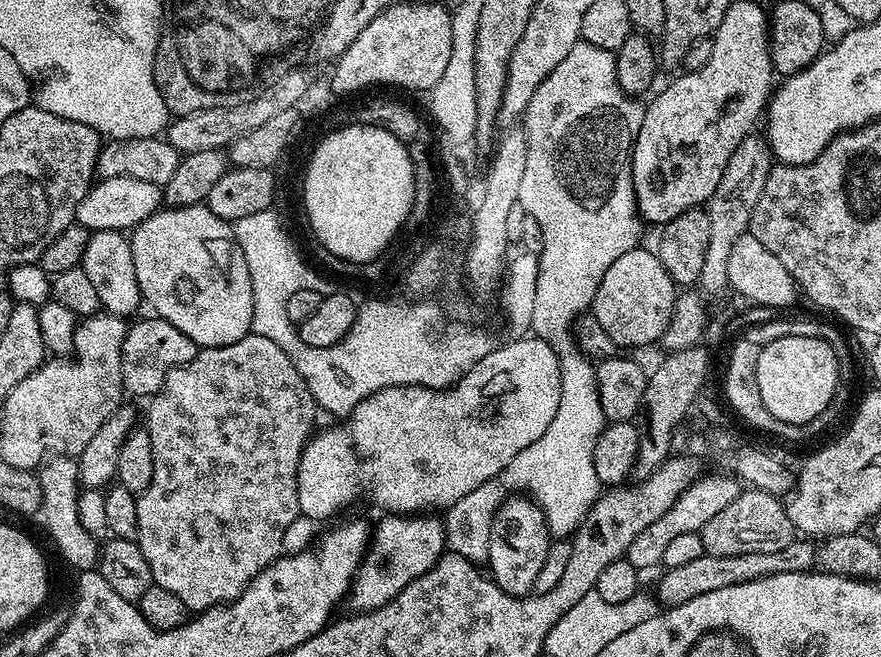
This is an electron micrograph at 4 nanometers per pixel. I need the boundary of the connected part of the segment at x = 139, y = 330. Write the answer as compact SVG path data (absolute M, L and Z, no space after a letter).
M151 318L133 323L128 329L126 338L122 342L122 382L123 391L132 396L155 397L161 386L166 382L166 374L183 364L189 364L195 358L198 345L178 326L169 320Z

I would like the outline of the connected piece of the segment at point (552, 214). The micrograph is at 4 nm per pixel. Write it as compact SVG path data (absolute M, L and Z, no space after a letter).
M576 44L554 70L534 90L534 98L526 106L522 117L522 129L526 140L526 170L523 171L519 202L542 226L542 250L539 252L538 286L535 291L534 314L531 331L544 340L560 360L562 394L558 414L546 428L546 434L538 442L530 442L522 454L508 463L503 472L492 480L482 482L470 494L458 498L454 507L447 509L444 523L444 543L448 552L465 556L480 566L487 561L490 550L492 518L497 508L509 495L510 490L519 490L536 501L544 511L549 526L572 524L579 526L588 509L601 495L602 485L595 473L594 448L606 419L599 400L596 384L596 369L593 361L581 352L573 336L573 323L577 317L592 307L592 299L610 266L630 250L641 247L640 227L642 221L636 210L636 195L632 181L632 147L642 126L645 105L637 97L628 96L618 84L615 55L593 44Z

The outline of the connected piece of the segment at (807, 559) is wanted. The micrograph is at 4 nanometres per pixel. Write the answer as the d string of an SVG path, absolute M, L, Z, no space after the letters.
M804 538L793 540L786 550L778 550L770 554L734 554L733 556L704 556L689 562L686 566L669 568L664 577L656 584L654 596L664 608L682 606L682 602L690 602L690 598L699 598L702 594L710 594L714 590L722 590L725 586L738 586L742 582L757 580L772 574L787 572L806 572L813 567L818 552L811 548L809 541Z

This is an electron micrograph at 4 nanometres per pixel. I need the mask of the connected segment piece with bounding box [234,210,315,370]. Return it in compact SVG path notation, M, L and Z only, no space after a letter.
M269 210L235 220L236 241L246 258L254 290L251 335L270 338L270 342L277 344L286 354L286 358L294 362L294 370L298 370L298 352L313 352L315 347L306 346L297 325L290 322L290 317L286 314L286 298L293 295L292 268L300 268L300 261L305 257L301 250L296 249L296 244L288 237L283 222L274 213L275 211Z

